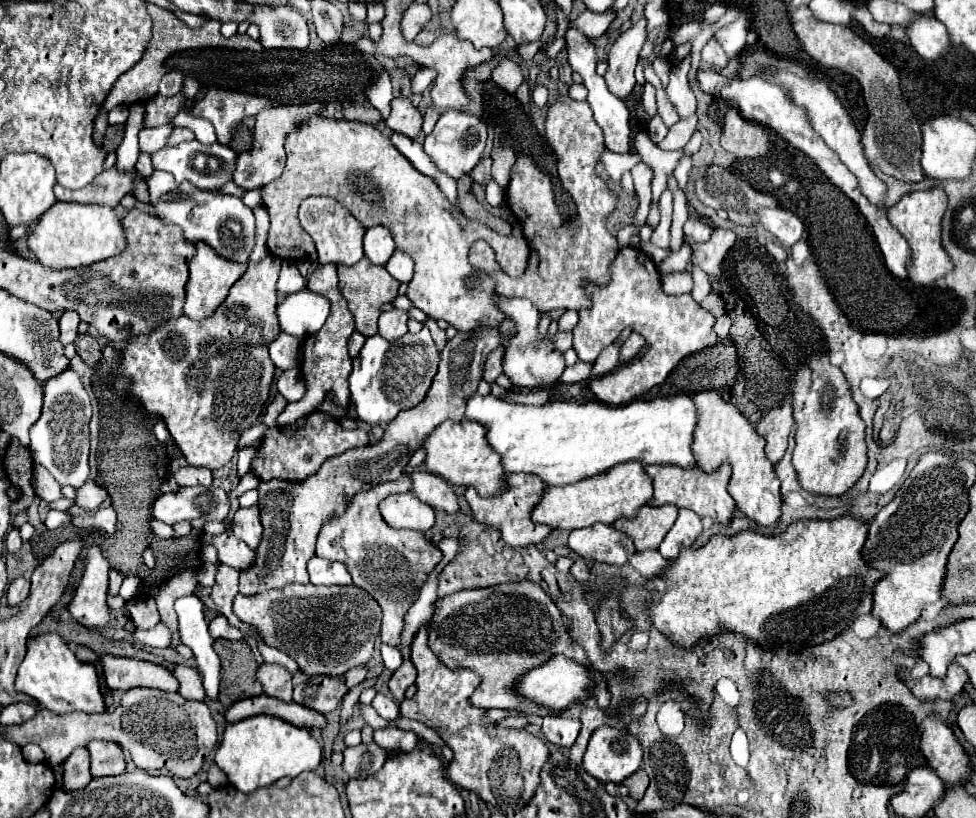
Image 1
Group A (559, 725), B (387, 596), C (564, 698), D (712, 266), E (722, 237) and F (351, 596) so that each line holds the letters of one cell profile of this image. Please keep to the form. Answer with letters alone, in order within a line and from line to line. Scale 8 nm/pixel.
A
B
C
D E
F

